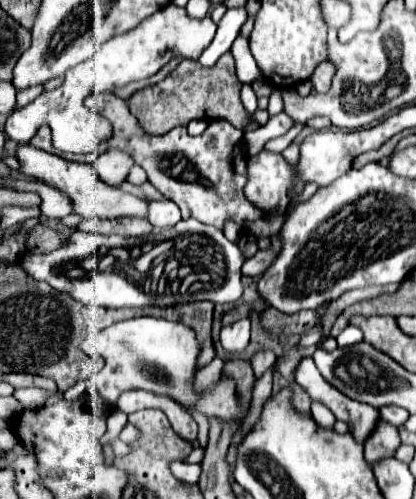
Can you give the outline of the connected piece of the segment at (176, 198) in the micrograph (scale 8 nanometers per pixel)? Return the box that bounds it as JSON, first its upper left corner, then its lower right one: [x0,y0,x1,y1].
[84,93,266,229]

